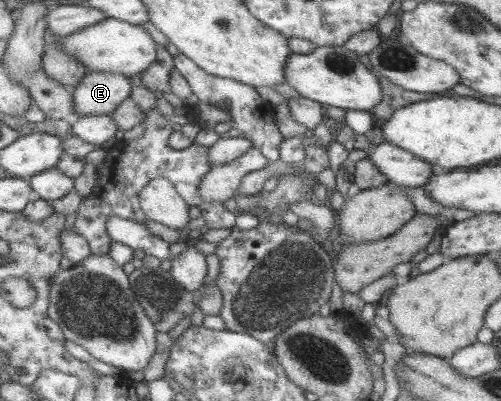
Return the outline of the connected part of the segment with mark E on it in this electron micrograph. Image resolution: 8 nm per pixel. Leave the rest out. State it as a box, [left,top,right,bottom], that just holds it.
[74,72,133,118]

